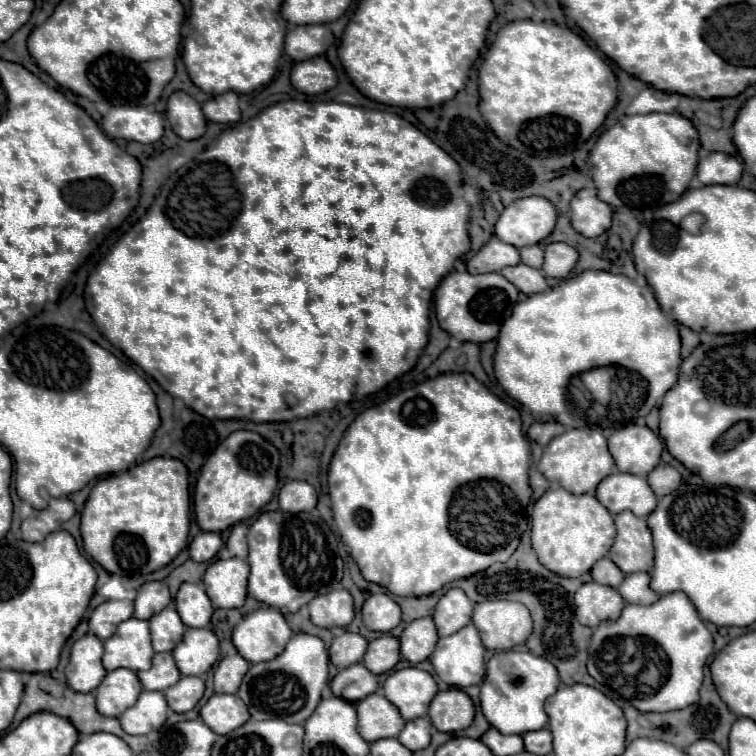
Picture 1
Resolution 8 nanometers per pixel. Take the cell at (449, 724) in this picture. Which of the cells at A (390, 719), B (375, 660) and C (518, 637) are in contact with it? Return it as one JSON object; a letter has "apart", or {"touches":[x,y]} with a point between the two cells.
{"A":"apart","B":"apart","C":"apart"}

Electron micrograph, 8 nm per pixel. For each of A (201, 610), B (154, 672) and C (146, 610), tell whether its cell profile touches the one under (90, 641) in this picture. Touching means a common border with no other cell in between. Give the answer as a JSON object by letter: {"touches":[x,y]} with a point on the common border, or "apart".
{"A":"apart","B":"apart","C":"apart"}

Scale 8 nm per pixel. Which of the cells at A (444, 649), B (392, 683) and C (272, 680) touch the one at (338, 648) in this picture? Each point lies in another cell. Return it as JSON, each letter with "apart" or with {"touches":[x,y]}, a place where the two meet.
{"A":"apart","B":"apart","C":{"touches":[328,657]}}

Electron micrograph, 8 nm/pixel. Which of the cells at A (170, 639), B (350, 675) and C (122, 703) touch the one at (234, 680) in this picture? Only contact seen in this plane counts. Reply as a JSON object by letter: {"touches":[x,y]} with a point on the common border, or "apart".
{"A":"apart","B":"apart","C":"apart"}

